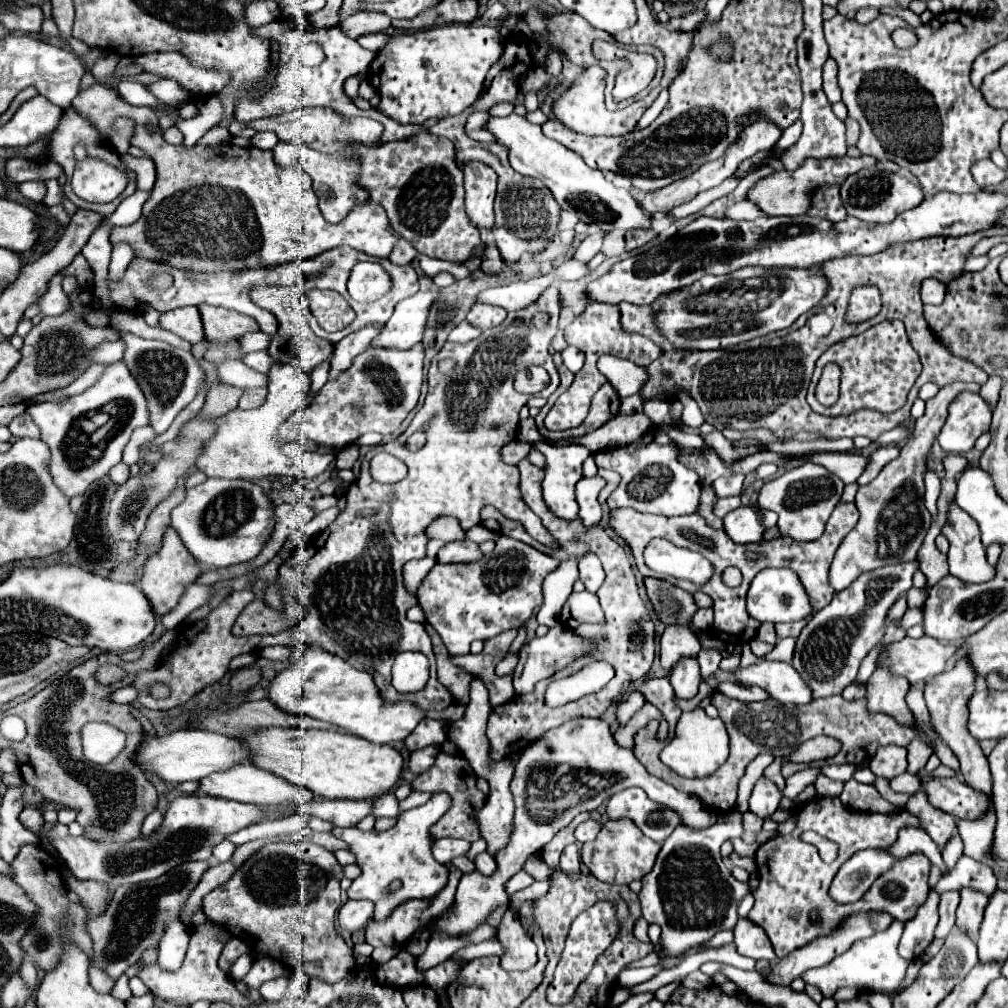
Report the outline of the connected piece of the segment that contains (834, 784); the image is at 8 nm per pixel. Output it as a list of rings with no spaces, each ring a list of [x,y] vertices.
[[[820,774],[814,783],[817,795],[820,797],[839,797],[843,790],[844,782],[831,780]]]

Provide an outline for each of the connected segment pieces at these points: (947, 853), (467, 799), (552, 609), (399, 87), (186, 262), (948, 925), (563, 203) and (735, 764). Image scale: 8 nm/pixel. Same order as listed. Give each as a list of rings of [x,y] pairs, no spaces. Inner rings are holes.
[[[953,834],[951,840],[947,842],[947,846],[943,848],[943,860],[947,864],[947,870],[953,870],[955,862],[959,860],[961,854],[963,854],[963,842],[959,842],[959,834]]]
[[[443,750],[437,752],[437,760],[433,764],[431,770],[419,774],[415,780],[411,780],[411,790],[413,792],[431,792],[431,786],[437,786],[437,790],[445,790],[451,794],[453,798],[453,808],[431,828],[431,836],[433,838],[445,838],[445,836],[453,836],[453,838],[463,838],[463,840],[479,840],[479,822],[475,822],[479,810],[485,806],[485,796],[483,792],[477,788],[477,776],[475,772],[463,764],[465,758],[451,758],[451,754],[443,754]],[[453,762],[459,762],[457,766],[453,766]]]
[[[567,560],[559,564],[559,570],[551,572],[545,582],[543,582],[543,604],[537,612],[537,620],[539,624],[547,624],[553,626],[559,622],[559,614],[561,608],[565,604],[565,600],[569,598],[569,594],[573,592],[573,584],[579,578],[579,570],[577,570],[577,562],[575,560]]]
[[[451,24],[451,26],[435,26],[421,32],[393,34],[371,62],[367,82],[379,94],[381,102],[377,108],[385,116],[393,118],[399,124],[423,124],[427,118],[455,116],[461,114],[465,108],[469,108],[481,94],[485,76],[501,54],[503,54],[503,36],[499,34],[497,28],[491,26]]]
[[[103,84],[79,92],[73,108],[101,134],[107,134],[107,128],[119,116],[135,120],[131,144],[145,150],[157,166],[155,190],[145,202],[141,218],[110,232],[110,242],[129,242],[135,258],[163,260],[179,270],[213,274],[305,260],[343,244],[387,258],[397,242],[383,206],[375,202],[355,206],[343,222],[329,224],[317,206],[311,176],[299,166],[277,166],[271,150],[237,148],[233,144],[221,148],[171,146],[161,136],[153,108],[131,106]]]
[[[943,892],[940,895],[939,922],[936,926],[934,937],[945,938],[956,922],[956,910],[959,906],[959,892]]]
[[[511,114],[507,118],[491,118],[487,126],[497,136],[497,142],[509,148],[509,162],[513,170],[523,176],[541,180],[553,192],[557,204],[563,210],[573,212],[587,224],[597,224],[601,230],[649,228],[649,220],[645,218],[643,210],[629,190],[613,186],[603,178],[601,170],[587,166],[579,154],[547,138],[541,132],[541,126],[531,124],[527,118],[519,118],[517,114]]]
[[[829,696],[829,698],[821,698],[815,700],[811,704],[805,706],[787,706],[785,704],[785,720],[769,720],[767,716],[777,716],[783,712],[781,704],[777,704],[773,700],[765,700],[765,702],[757,702],[757,704],[745,704],[745,702],[737,702],[737,700],[729,700],[729,698],[715,698],[713,700],[715,708],[719,710],[719,718],[727,724],[727,732],[729,732],[729,758],[727,762],[715,770],[715,774],[707,776],[707,778],[683,778],[679,774],[675,774],[671,768],[661,766],[659,760],[659,752],[663,750],[663,746],[667,744],[667,740],[659,742],[651,742],[649,746],[635,746],[633,752],[639,758],[639,762],[647,768],[649,774],[667,780],[671,786],[685,790],[689,794],[695,794],[701,802],[705,802],[709,808],[719,810],[719,812],[729,812],[735,808],[735,800],[737,800],[737,784],[741,780],[741,776],[745,774],[747,764],[759,754],[759,752],[773,752],[775,756],[787,756],[791,754],[791,748],[803,744],[809,738],[815,736],[831,736],[843,742],[843,750],[841,754],[825,760],[831,764],[855,764],[855,766],[863,766],[867,764],[875,750],[879,746],[887,746],[887,744],[897,744],[897,746],[907,746],[913,738],[921,738],[925,744],[929,744],[933,748],[933,742],[929,740],[929,736],[925,732],[921,732],[917,728],[917,722],[913,724],[913,728],[909,726],[901,726],[893,716],[885,714],[885,712],[871,712],[867,708],[867,698],[863,696],[861,700],[845,700],[843,696]]]

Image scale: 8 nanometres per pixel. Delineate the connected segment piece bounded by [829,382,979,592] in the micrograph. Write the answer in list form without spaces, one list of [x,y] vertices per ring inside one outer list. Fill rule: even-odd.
[[[953,382],[939,390],[935,398],[927,400],[927,410],[915,422],[913,436],[901,448],[899,458],[889,462],[873,482],[869,482],[867,486],[859,486],[855,500],[861,512],[859,524],[845,536],[829,572],[829,582],[835,592],[851,586],[851,582],[855,582],[855,578],[859,578],[859,574],[863,572],[917,558],[923,538],[931,526],[931,512],[923,504],[923,474],[927,470],[927,452],[931,450],[935,438],[939,436],[939,430],[943,428],[943,422],[947,420],[949,404],[957,398],[959,392],[979,392],[979,386]]]

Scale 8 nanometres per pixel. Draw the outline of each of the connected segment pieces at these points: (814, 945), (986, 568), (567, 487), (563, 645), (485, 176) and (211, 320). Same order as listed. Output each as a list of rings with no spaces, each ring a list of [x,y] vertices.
[[[861,912],[861,914],[853,914],[853,916],[845,918],[845,920],[841,922],[841,926],[839,926],[833,934],[815,938],[813,942],[809,942],[807,946],[795,950],[795,952],[789,954],[787,958],[781,958],[781,960],[773,966],[773,972],[771,972],[771,976],[767,976],[767,980],[769,980],[771,984],[789,986],[789,984],[791,984],[795,978],[799,978],[805,970],[809,970],[809,968],[819,968],[819,966],[831,962],[835,956],[839,956],[839,954],[843,954],[845,950],[849,950],[855,940],[869,938],[869,936],[873,936],[873,934],[877,934],[877,932],[883,932],[883,930],[887,930],[887,926],[889,926],[891,922],[893,922],[891,914],[885,914],[885,912],[867,912],[867,914]]]
[[[955,506],[949,508],[949,522],[943,534],[949,538],[949,574],[967,584],[989,582],[995,576],[995,568],[989,566],[985,548],[979,538],[979,528],[963,510]]]
[[[545,442],[535,444],[545,456],[545,480],[543,480],[543,498],[547,508],[565,520],[577,518],[575,502],[575,482],[583,476],[581,464],[591,454],[585,446],[571,444],[565,448],[553,448]]]
[[[557,624],[549,630],[547,636],[541,636],[541,638],[533,638],[529,640],[523,648],[521,648],[521,656],[519,656],[519,662],[513,670],[513,688],[517,694],[529,694],[533,692],[535,684],[543,678],[551,678],[555,672],[563,670],[565,666],[569,666],[571,662],[587,656],[587,652],[591,652],[595,646],[591,640],[579,636],[575,630],[571,628],[565,628],[563,624]]]
[[[467,164],[465,172],[465,206],[475,228],[491,230],[495,224],[493,200],[497,191],[497,174],[485,164]]]
[[[209,304],[199,306],[199,314],[205,326],[205,338],[213,342],[225,342],[231,338],[241,338],[247,332],[257,332],[259,324],[251,316],[215,308]]]

